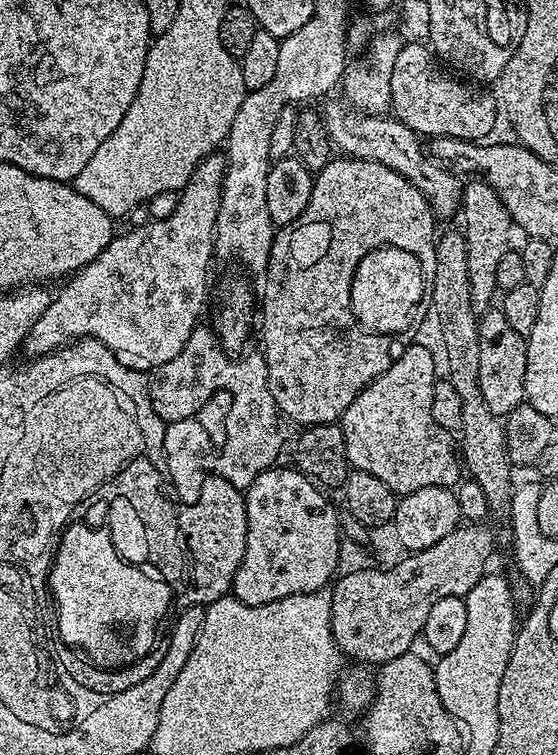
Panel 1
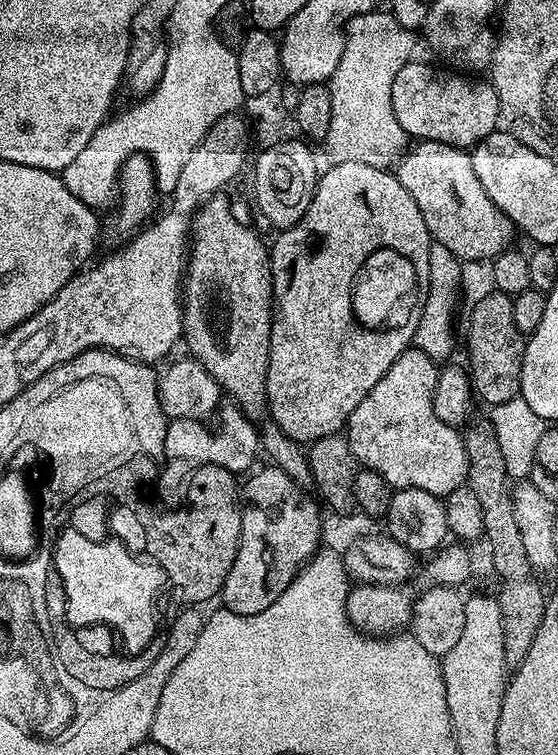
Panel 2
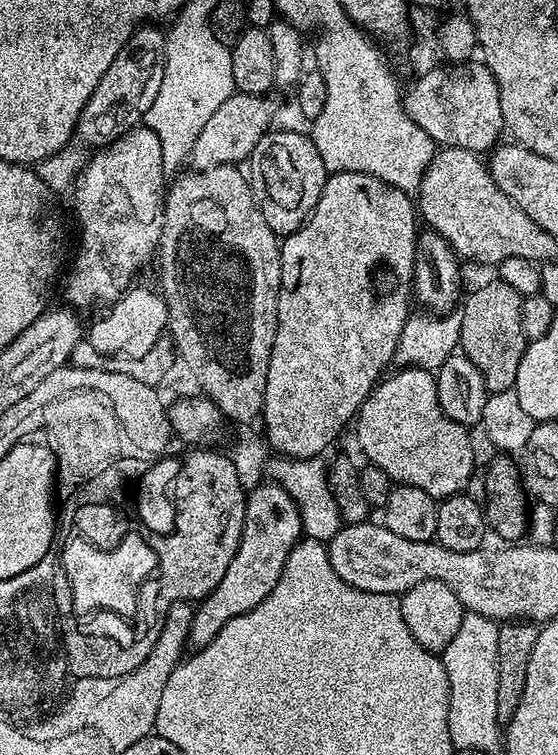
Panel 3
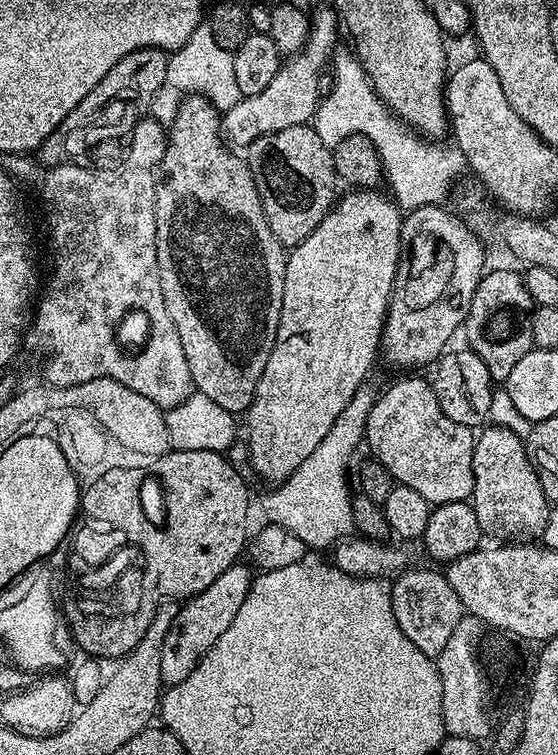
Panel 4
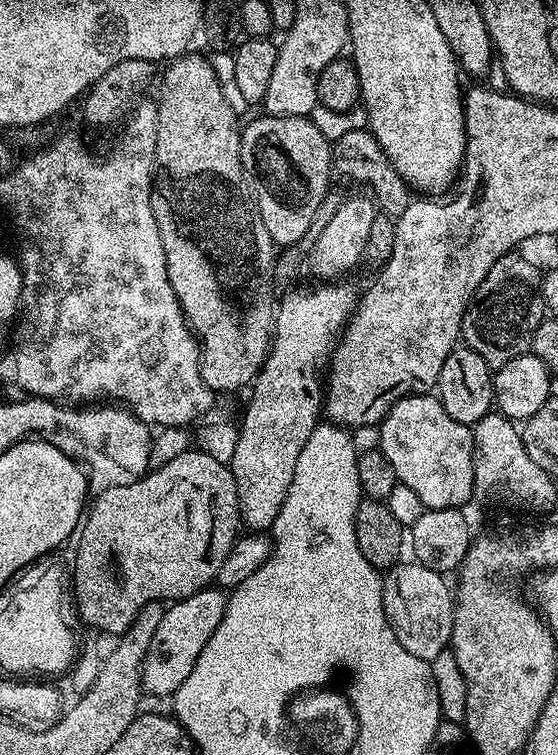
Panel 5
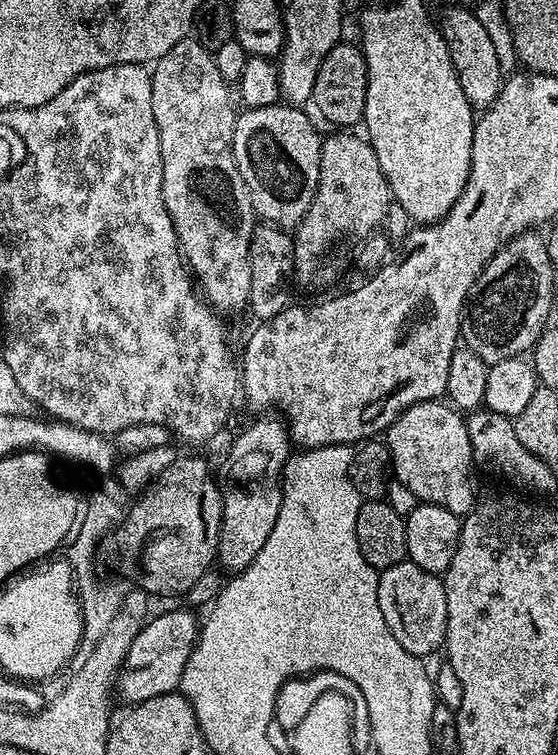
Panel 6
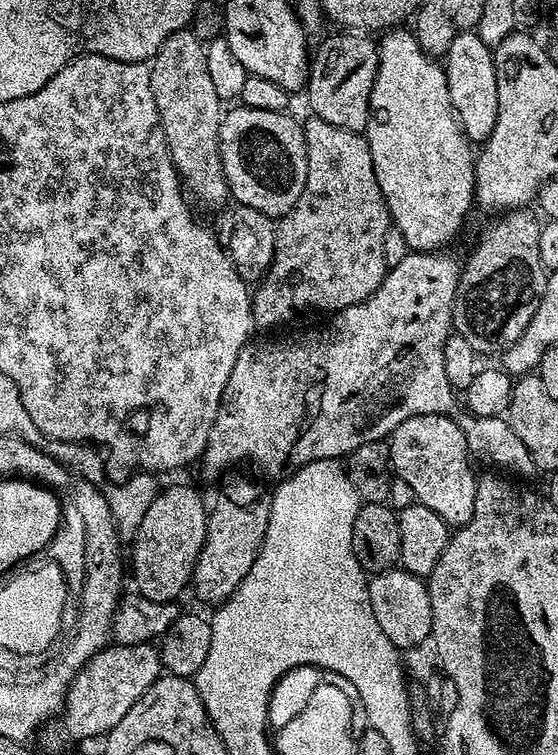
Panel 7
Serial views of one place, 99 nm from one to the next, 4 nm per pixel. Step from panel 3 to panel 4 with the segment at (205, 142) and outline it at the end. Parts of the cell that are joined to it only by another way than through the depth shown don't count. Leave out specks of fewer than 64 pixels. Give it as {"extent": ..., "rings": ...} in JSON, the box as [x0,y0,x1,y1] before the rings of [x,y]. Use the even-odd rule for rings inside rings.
{"extent":[222,7,338,146],"rings":[[[335,7],[320,8],[310,16],[308,40],[304,43],[304,51],[289,56],[281,63],[278,74],[274,74],[270,86],[262,90],[262,94],[246,96],[239,100],[222,116],[222,135],[229,145],[247,146],[267,132],[286,130],[290,126],[308,124],[314,116],[317,104],[322,99],[320,90],[320,71],[325,71],[326,58],[333,55],[338,32],[338,17]]]}

